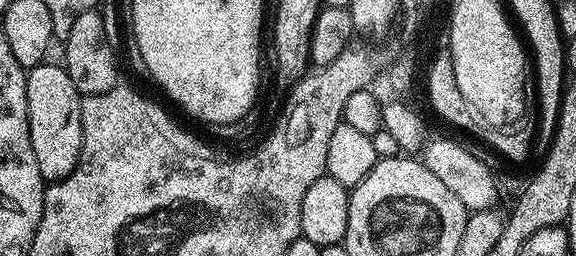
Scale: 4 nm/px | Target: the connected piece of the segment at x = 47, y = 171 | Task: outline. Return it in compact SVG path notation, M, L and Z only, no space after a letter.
M44 63L26 70L27 118L29 139L33 143L33 155L37 155L37 171L41 171L44 182L58 183L77 167L83 146L81 127L81 95L69 79L62 64Z

